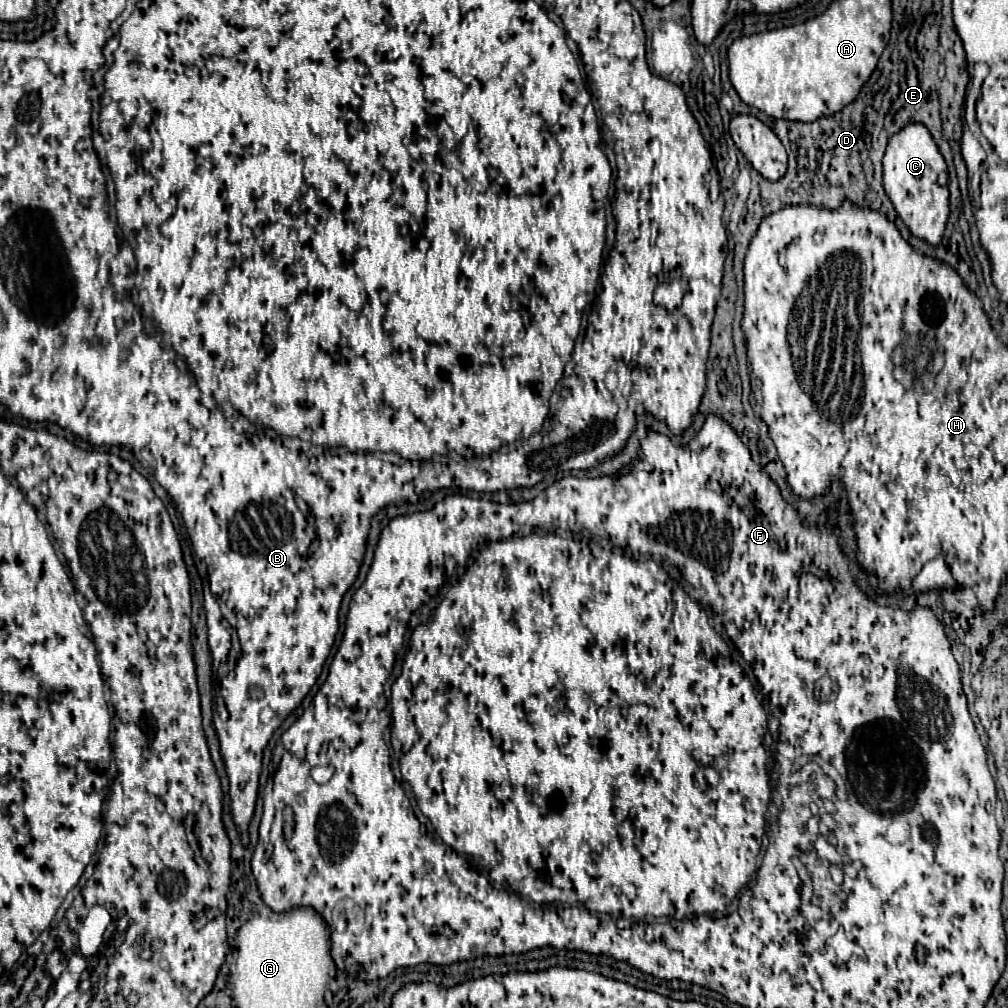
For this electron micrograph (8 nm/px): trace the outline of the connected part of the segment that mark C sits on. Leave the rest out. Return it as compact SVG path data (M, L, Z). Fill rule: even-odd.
M910 124L894 134L884 154L884 190L894 204L896 214L912 232L912 236L938 246L948 220L948 188L936 184L938 174L946 170L944 158L940 156L930 132L922 124Z

